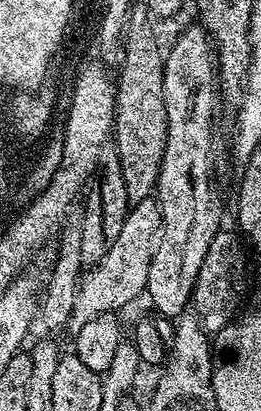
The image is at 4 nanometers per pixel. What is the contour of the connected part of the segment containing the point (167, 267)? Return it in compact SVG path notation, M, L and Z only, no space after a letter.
M201 26L186 28L174 40L174 45L168 48L164 56L166 65L164 66L164 106L168 114L168 134L166 135L166 145L162 155L162 165L158 175L158 187L156 189L156 199L162 208L162 237L160 246L156 246L156 254L152 258L152 266L148 266L148 282L146 283L145 295L150 296L150 304L162 318L177 318L191 307L196 278L200 274L200 266L204 266L204 254L208 254L208 246L212 246L212 238L223 227L222 224L222 196L218 193L218 188L214 185L214 111L218 108L220 101L220 85L218 83L218 69L216 67L216 53L214 43L210 40L210 35Z

